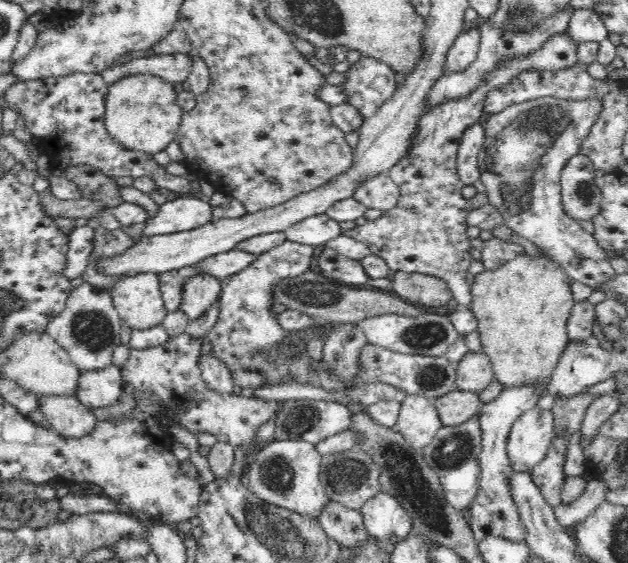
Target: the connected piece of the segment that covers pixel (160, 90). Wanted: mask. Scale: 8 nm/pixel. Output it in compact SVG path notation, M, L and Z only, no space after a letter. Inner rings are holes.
M151 73L123 75L108 85L104 123L115 142L138 153L157 154L176 139L183 120L173 85Z

